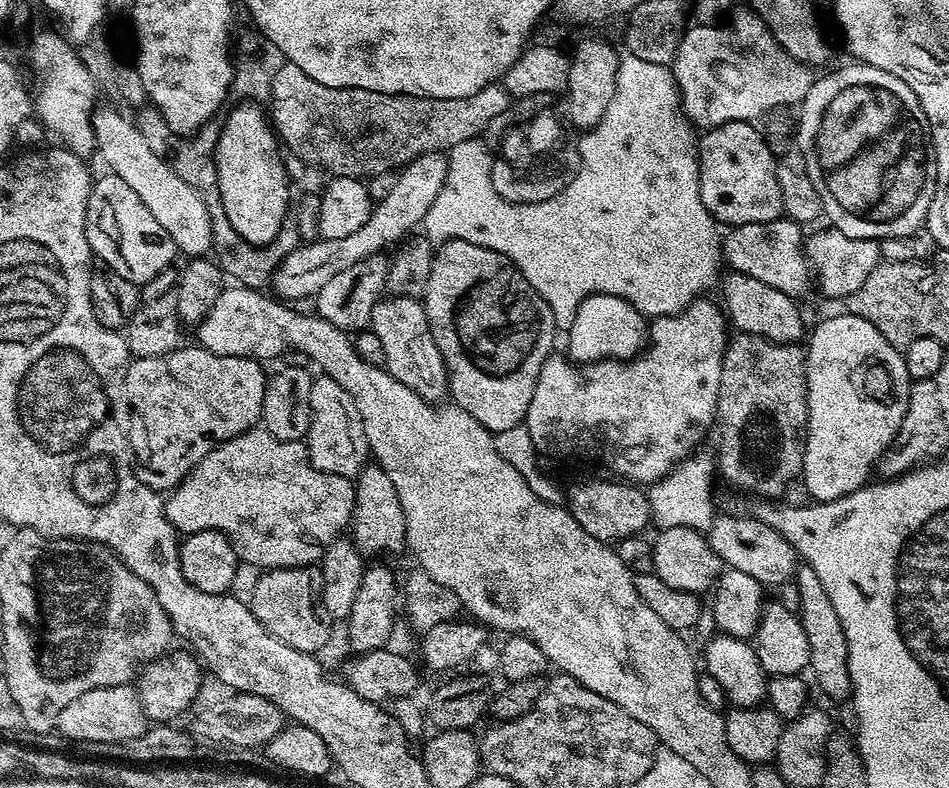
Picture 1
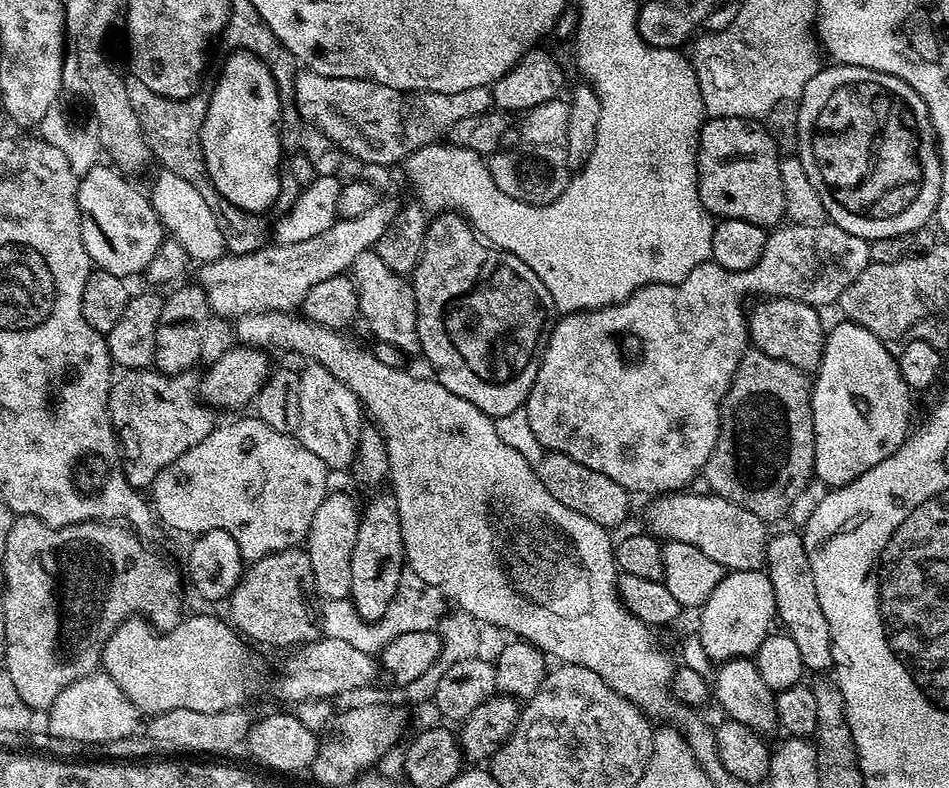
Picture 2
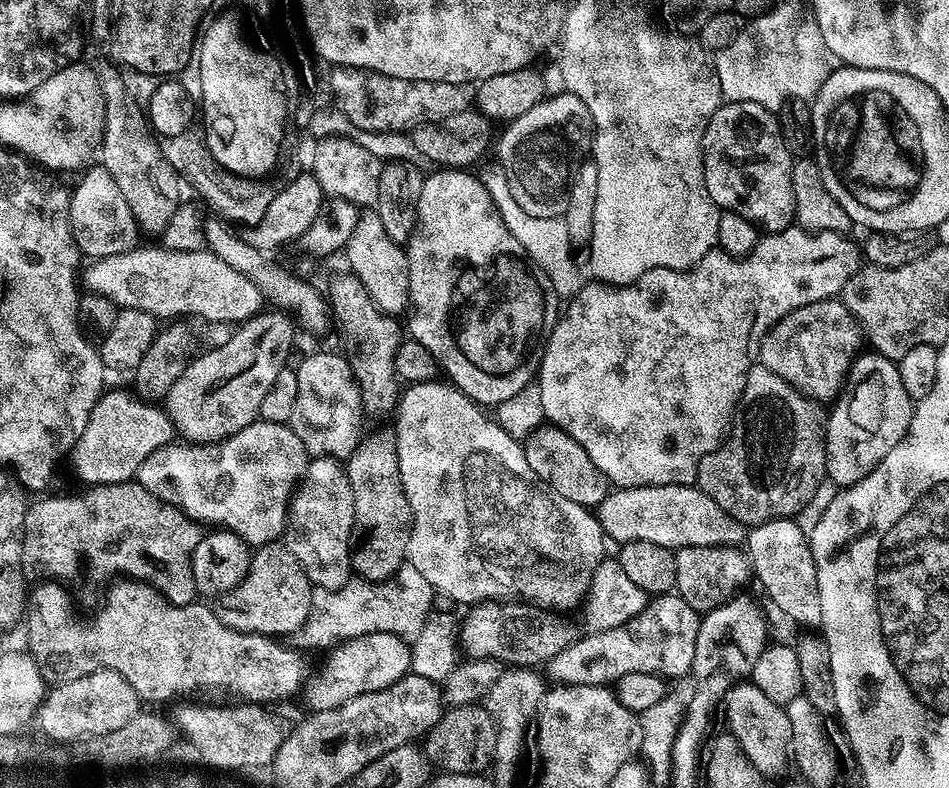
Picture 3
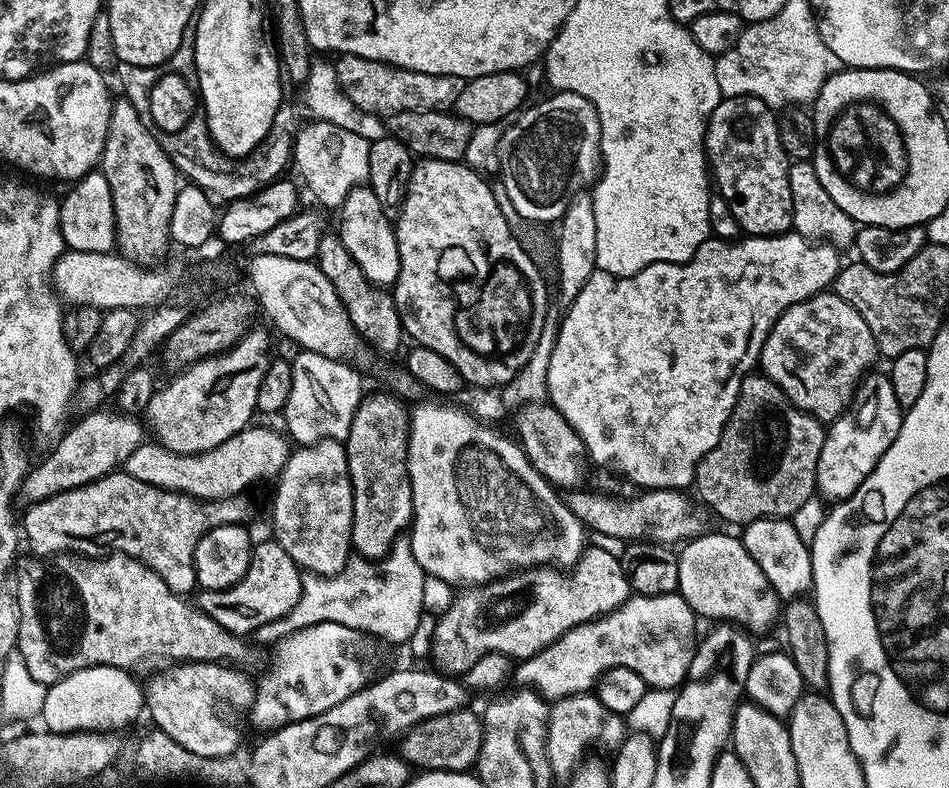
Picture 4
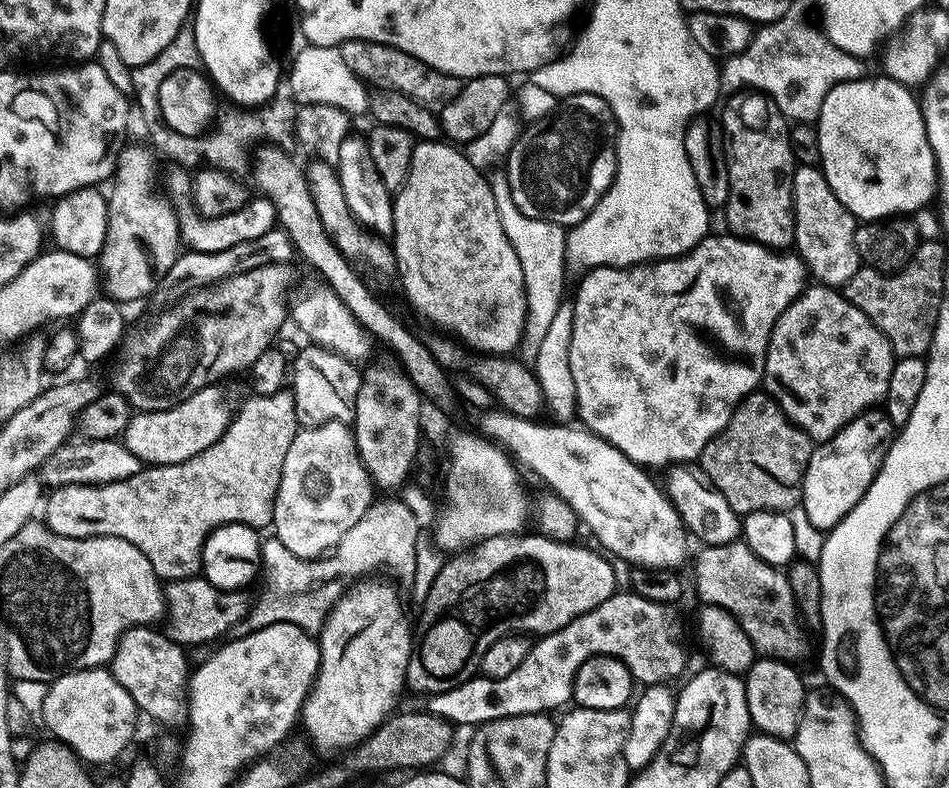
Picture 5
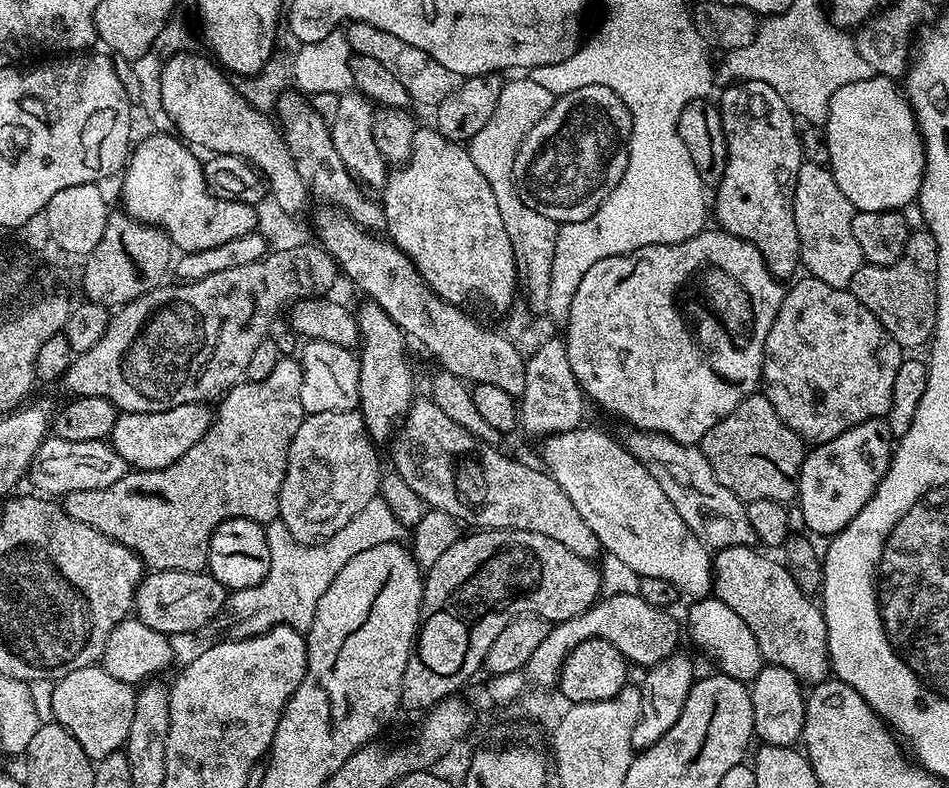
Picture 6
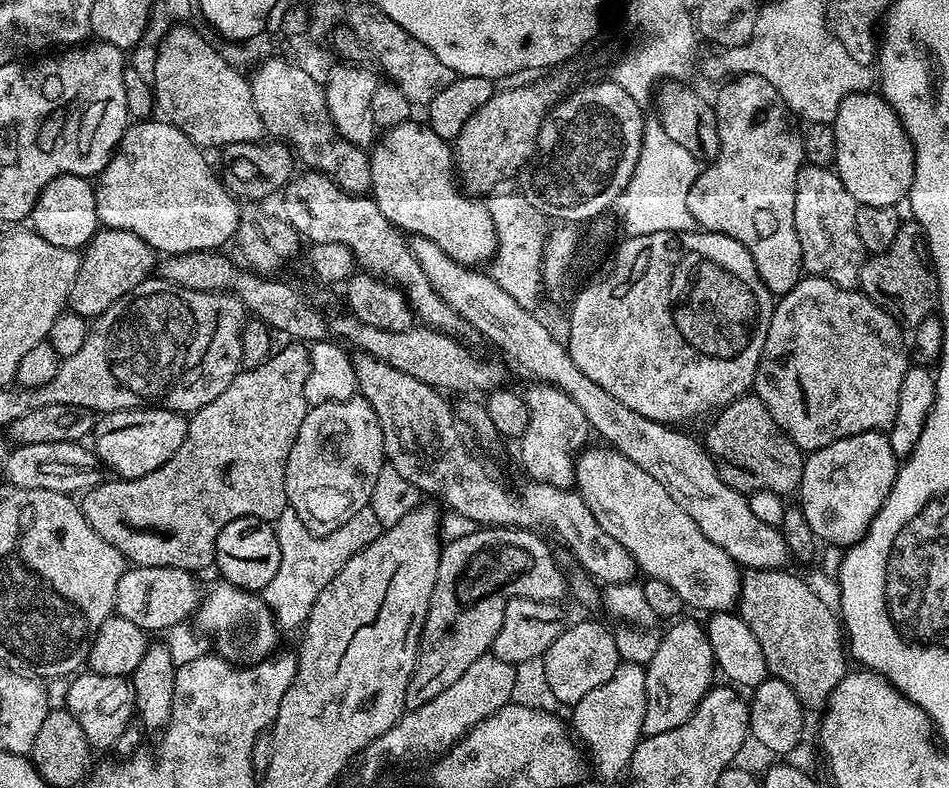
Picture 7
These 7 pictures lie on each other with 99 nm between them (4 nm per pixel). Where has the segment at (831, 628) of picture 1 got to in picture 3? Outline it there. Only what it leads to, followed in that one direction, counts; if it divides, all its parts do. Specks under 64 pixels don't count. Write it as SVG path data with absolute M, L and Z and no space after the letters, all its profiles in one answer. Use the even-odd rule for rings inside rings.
M792 518L767 520L749 527L746 537L746 555L752 565L755 583L764 587L772 604L792 620L805 620L816 630L822 622L822 606L818 598L818 574L812 557L809 537Z

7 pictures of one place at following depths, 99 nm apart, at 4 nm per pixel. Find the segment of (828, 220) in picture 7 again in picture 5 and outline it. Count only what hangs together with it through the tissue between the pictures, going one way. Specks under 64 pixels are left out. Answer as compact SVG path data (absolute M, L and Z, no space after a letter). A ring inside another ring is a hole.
M800 164L792 179L792 209L794 210L795 251L804 261L811 279L829 288L839 289L856 271L862 261L856 245L858 221L838 202L838 194L830 190L823 171L810 164Z

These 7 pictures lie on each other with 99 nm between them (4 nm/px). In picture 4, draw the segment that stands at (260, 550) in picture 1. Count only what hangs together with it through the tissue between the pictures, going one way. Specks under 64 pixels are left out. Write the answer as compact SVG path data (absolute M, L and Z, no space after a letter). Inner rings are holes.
M244 427L216 448L192 455L174 453L157 442L145 442L124 460L122 468L138 478L138 482L166 488L169 492L185 492L199 500L224 500L227 496L239 496L247 493L247 488L259 480L271 481L279 477L290 455L289 441L283 435L280 437L272 428L254 427Z

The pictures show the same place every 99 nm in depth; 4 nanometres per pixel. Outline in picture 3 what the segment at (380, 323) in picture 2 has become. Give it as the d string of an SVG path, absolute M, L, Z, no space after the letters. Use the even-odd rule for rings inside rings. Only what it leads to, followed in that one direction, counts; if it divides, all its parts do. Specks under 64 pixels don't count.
M364 210L357 215L354 230L342 252L348 255L347 271L354 273L378 310L396 318L409 307L408 257L405 249L393 243L386 234L375 210Z

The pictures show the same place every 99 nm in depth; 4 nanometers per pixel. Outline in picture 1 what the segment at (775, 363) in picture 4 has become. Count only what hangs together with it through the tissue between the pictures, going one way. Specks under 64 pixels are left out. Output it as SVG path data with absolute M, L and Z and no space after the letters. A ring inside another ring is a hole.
M729 271L727 275L722 304L736 332L749 332L779 344L800 344L805 339L804 316L793 297L782 294L782 290L774 290L774 286L766 286L766 282L758 282L758 278L750 278L750 274Z

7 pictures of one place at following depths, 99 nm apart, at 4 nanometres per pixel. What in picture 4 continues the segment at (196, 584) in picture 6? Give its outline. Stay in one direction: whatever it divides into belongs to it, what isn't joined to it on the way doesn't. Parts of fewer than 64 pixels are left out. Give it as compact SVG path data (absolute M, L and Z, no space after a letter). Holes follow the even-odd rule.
M268 538L253 547L252 561L240 581L229 588L201 591L201 596L194 600L194 604L226 631L251 633L264 624L282 618L295 606L292 600L298 602L301 579L302 569L294 563L290 554L286 554L286 550L282 550L275 539Z

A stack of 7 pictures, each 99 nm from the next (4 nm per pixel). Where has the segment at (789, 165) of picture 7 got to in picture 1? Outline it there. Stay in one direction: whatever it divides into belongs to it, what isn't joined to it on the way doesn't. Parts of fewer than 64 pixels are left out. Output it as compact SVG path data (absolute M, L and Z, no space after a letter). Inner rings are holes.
M727 120L703 135L698 140L700 193L712 217L724 226L781 219L784 207L776 173L777 157L765 142L763 131L747 120Z

